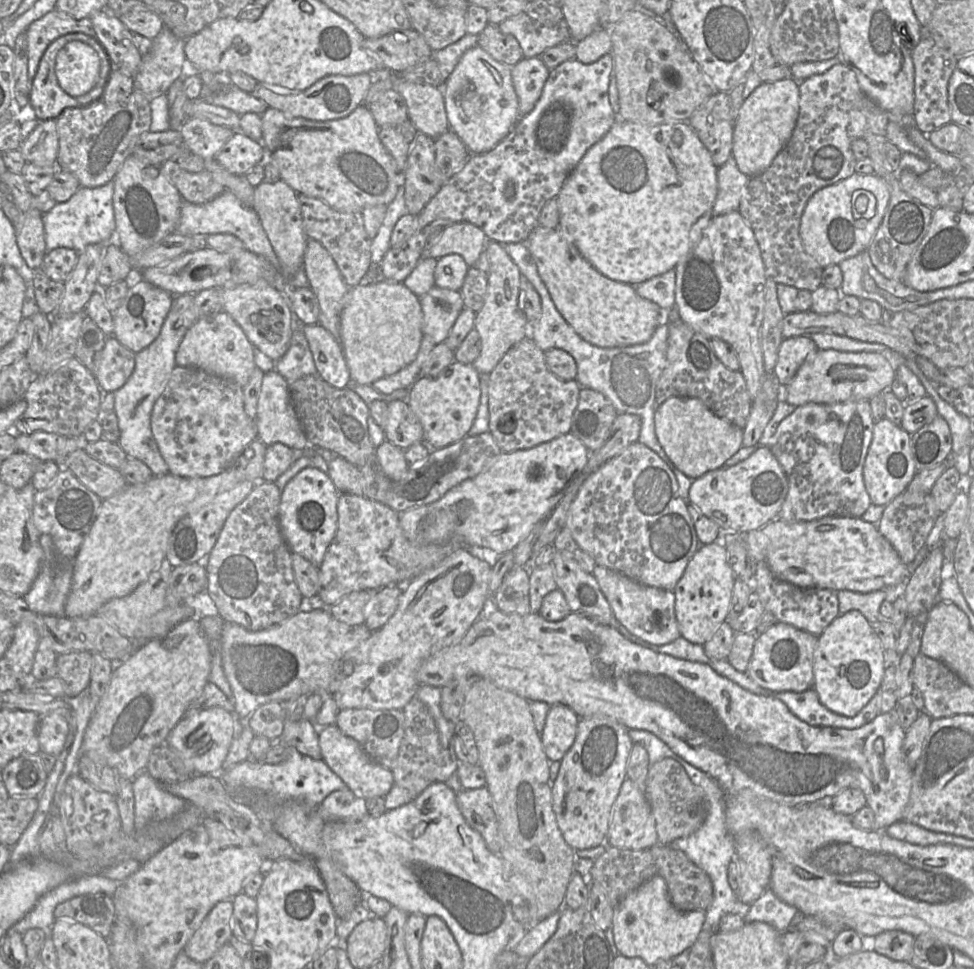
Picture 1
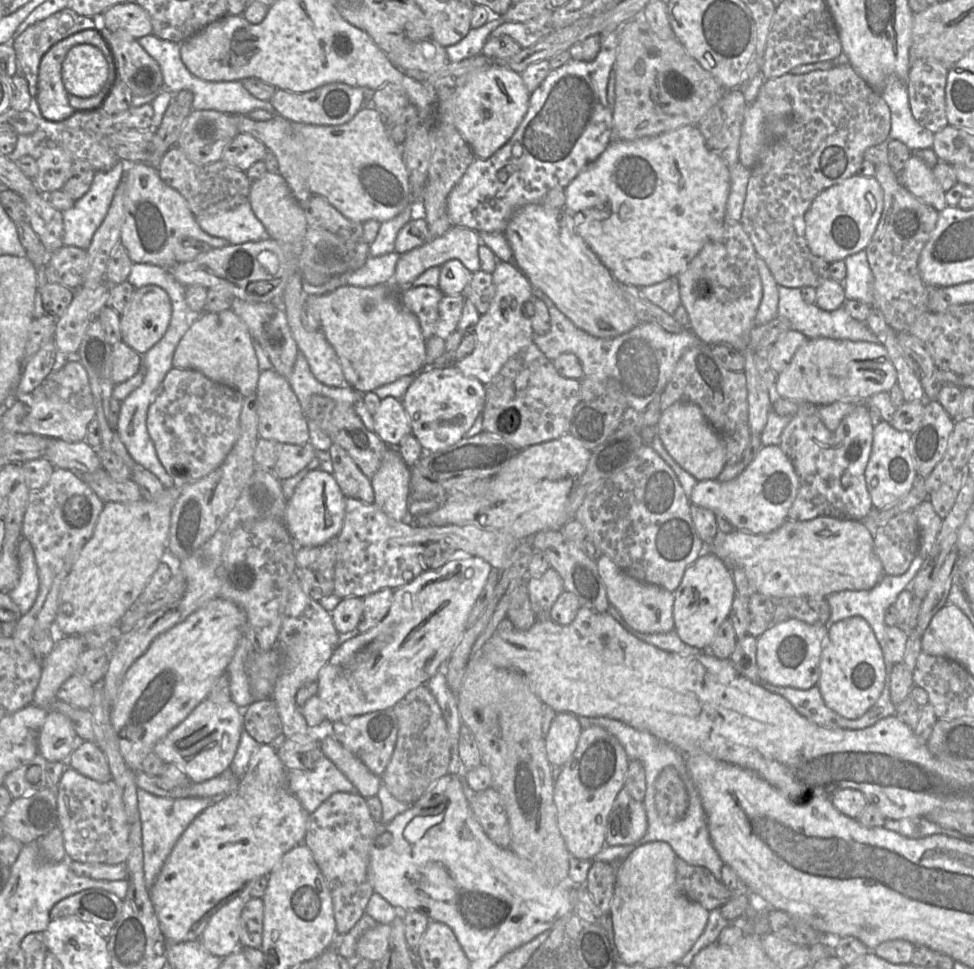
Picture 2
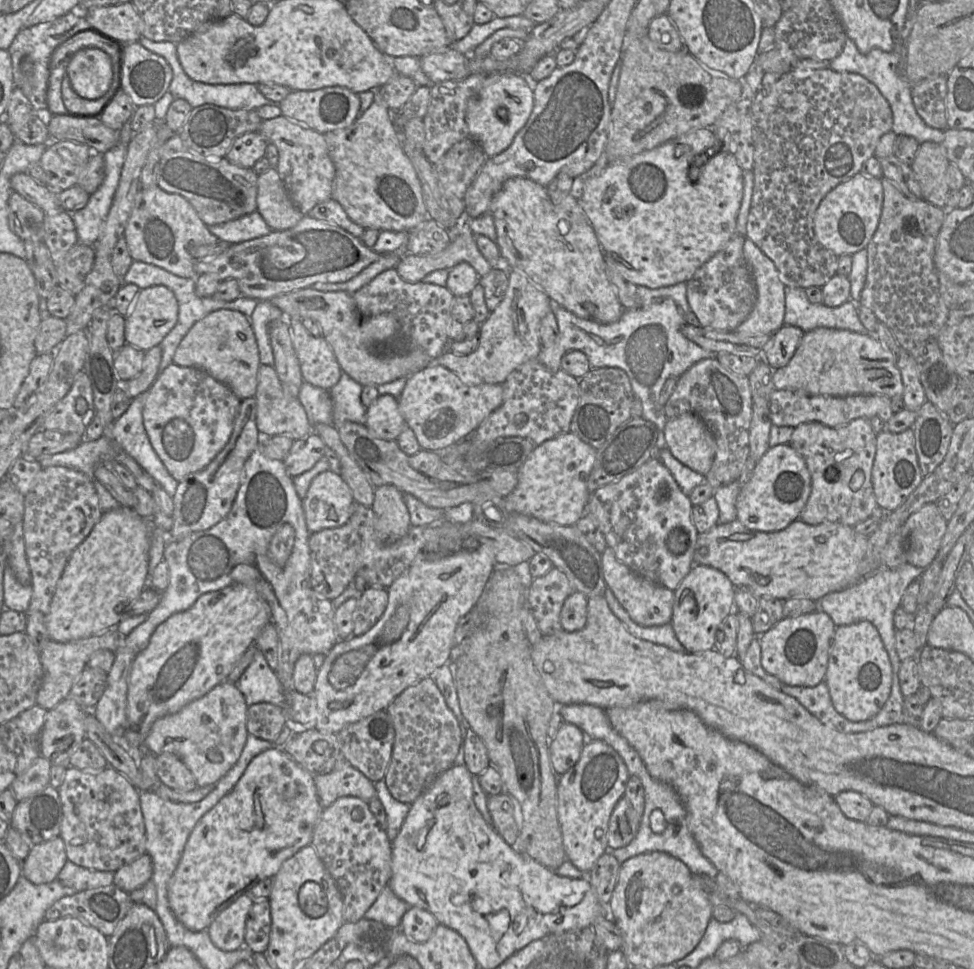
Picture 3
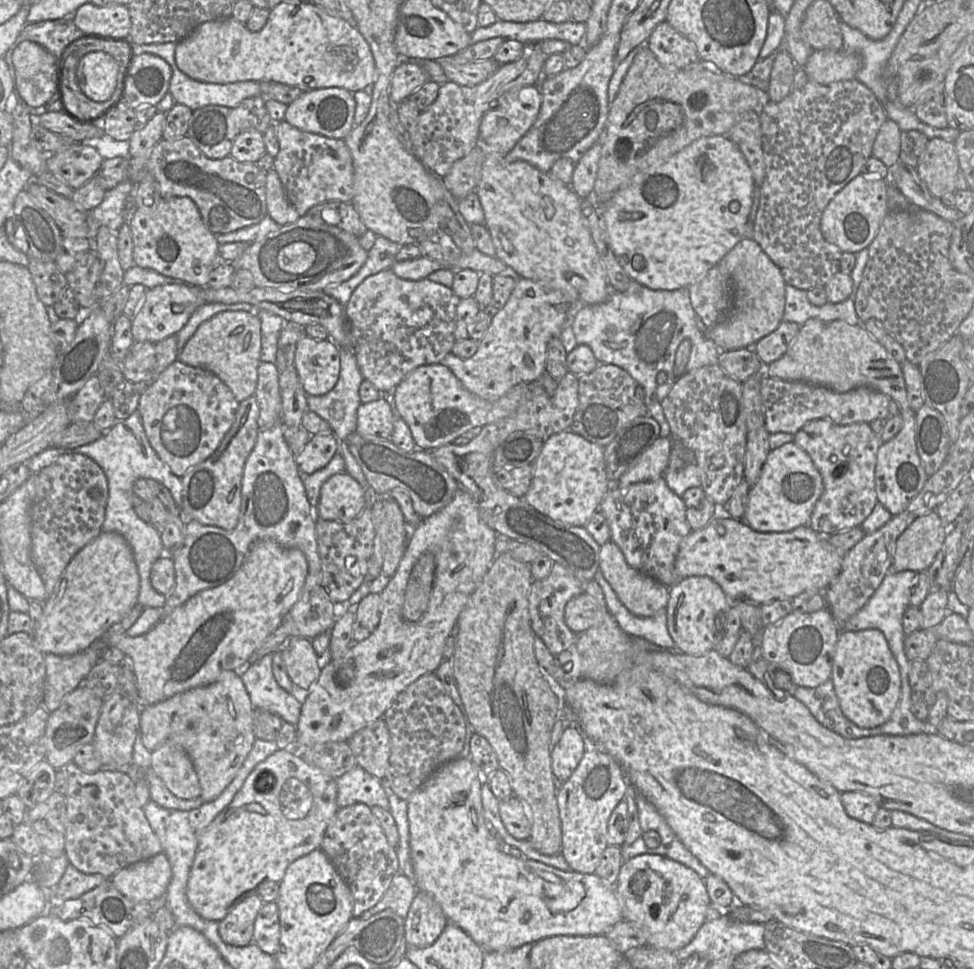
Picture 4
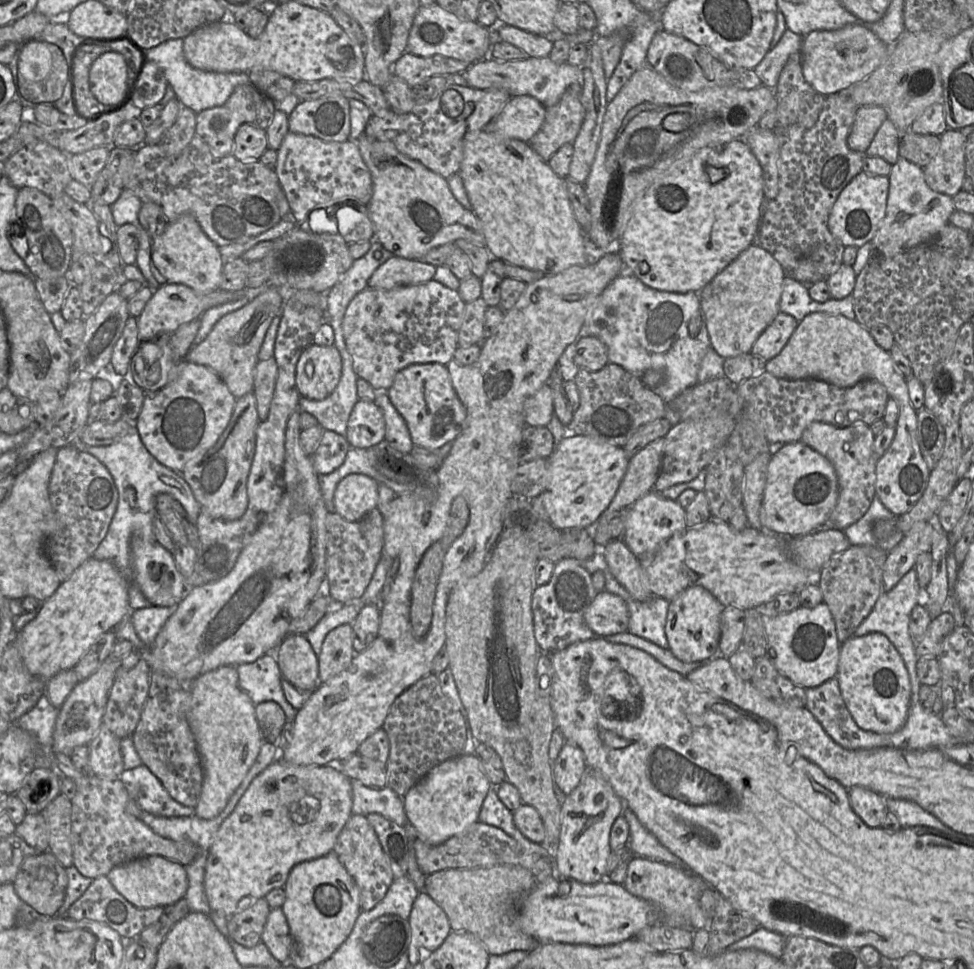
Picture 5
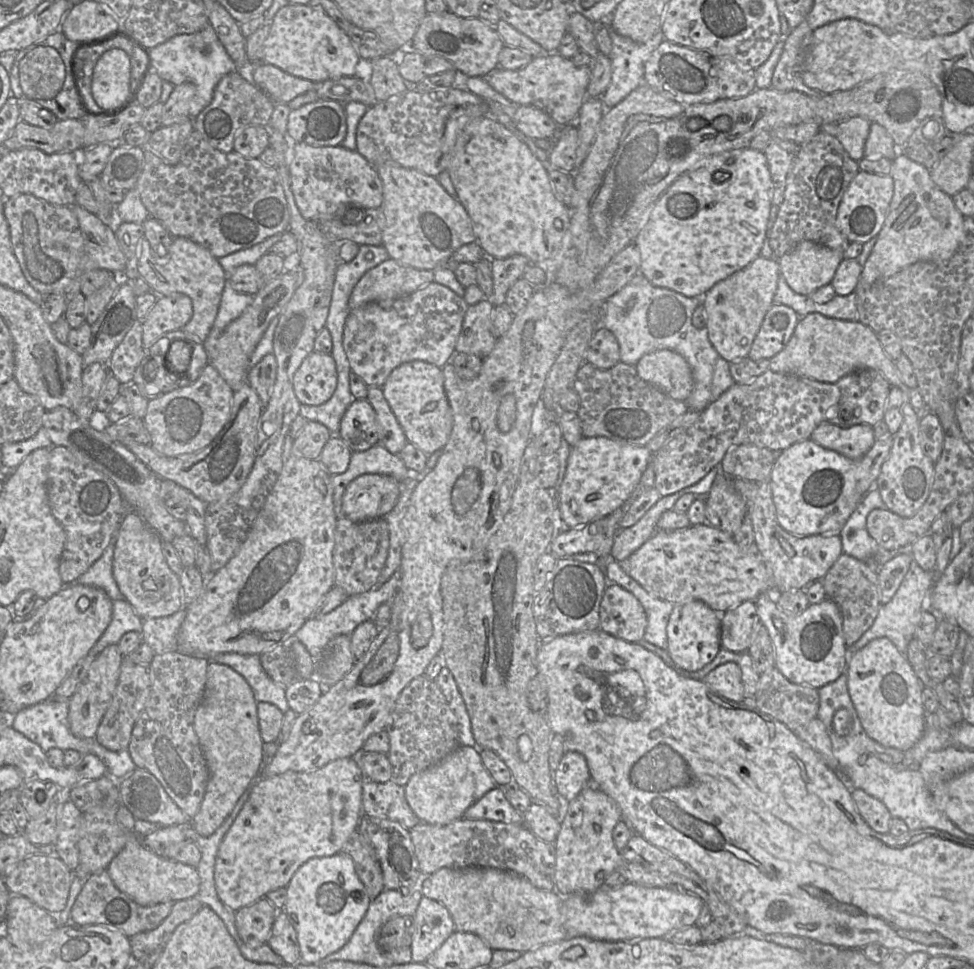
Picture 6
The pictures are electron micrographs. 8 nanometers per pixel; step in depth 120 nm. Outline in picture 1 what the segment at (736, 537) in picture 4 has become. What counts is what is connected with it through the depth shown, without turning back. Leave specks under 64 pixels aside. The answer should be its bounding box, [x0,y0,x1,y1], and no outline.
[738,516,911,593]

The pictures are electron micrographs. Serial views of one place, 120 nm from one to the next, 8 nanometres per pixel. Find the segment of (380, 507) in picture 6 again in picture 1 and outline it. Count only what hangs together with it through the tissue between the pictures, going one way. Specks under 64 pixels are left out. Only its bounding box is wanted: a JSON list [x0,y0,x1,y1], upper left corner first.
[279,465,339,567]

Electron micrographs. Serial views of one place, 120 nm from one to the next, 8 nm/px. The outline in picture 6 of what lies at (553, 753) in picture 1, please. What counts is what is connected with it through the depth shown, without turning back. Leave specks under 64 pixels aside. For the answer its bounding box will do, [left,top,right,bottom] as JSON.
[554,751,590,802]

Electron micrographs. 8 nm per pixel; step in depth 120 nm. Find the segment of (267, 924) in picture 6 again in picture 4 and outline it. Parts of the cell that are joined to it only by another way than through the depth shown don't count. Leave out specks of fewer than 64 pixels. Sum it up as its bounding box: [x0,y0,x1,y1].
[218,895,263,946]

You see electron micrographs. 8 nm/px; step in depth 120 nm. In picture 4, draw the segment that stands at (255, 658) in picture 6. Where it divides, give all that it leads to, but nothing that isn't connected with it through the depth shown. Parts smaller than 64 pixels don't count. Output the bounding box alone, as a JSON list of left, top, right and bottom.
[241,654,302,725]

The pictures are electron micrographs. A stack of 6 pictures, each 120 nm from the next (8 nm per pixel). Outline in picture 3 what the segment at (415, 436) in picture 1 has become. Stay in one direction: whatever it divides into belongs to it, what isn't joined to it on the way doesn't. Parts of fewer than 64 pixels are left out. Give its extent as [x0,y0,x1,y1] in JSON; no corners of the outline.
[366,395,406,440]

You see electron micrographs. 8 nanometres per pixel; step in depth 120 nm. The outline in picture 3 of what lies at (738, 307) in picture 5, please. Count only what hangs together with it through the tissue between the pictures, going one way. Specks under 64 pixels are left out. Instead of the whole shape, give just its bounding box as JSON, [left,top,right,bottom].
[736,237,785,336]

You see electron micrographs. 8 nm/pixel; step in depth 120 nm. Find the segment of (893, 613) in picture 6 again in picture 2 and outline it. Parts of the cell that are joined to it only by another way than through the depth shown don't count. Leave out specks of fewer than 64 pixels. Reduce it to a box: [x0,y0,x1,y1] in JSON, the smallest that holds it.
[826,555,924,676]

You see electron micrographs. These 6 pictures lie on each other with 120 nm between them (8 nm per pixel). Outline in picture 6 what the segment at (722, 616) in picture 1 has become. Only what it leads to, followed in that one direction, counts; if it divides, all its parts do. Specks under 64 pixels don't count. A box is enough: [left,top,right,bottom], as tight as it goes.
[667,600,720,672]

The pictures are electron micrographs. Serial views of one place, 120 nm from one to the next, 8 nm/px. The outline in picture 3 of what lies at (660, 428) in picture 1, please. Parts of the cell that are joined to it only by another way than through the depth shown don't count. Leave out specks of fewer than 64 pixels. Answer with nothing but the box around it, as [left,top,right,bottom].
[664,413,716,475]

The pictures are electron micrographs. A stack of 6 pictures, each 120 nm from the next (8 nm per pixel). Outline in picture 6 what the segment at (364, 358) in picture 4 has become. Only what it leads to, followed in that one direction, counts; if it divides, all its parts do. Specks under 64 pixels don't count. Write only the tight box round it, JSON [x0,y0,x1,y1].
[343,281,468,388]

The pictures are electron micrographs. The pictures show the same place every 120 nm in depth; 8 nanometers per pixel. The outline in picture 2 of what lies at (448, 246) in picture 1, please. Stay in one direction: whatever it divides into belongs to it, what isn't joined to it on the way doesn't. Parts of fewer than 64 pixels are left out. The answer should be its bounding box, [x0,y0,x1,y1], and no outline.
[393,226,481,287]

